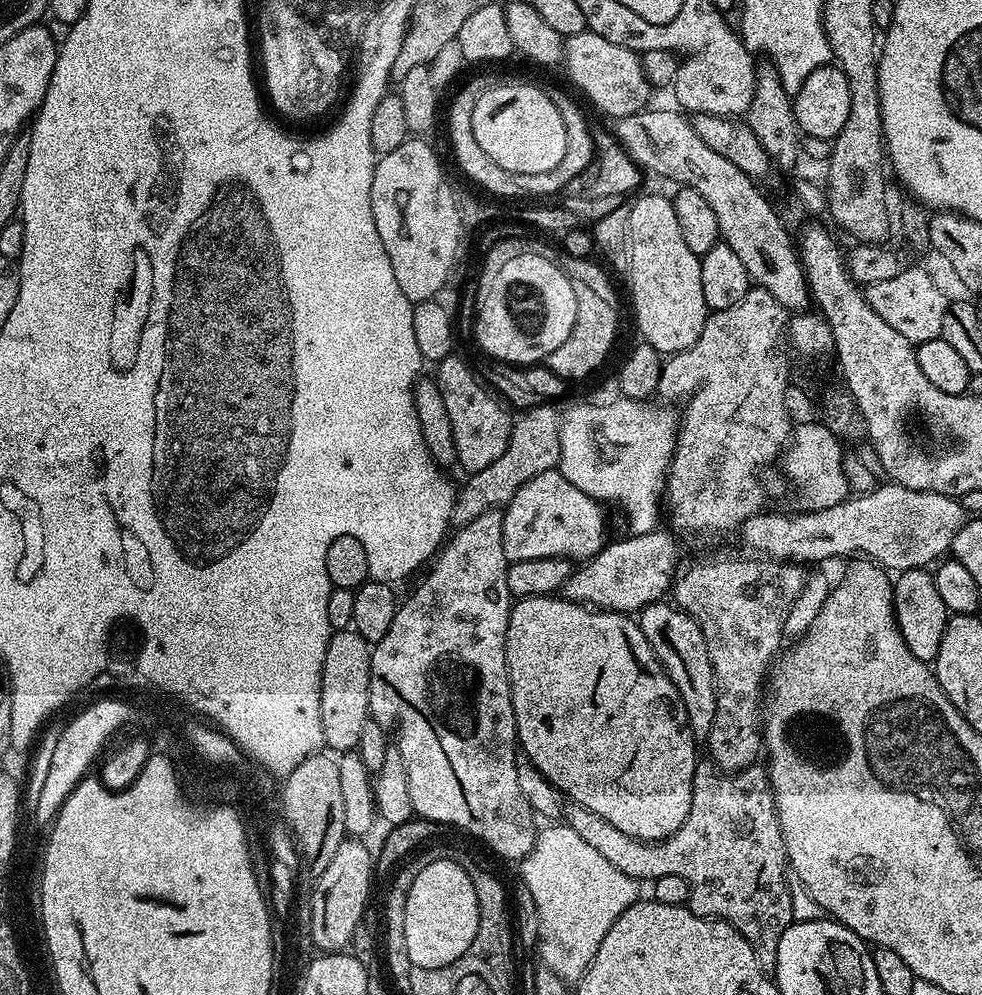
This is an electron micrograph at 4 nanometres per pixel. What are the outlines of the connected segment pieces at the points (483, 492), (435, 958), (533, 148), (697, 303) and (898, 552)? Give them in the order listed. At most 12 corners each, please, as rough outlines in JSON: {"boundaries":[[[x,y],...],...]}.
{"boundaries":[[[561,413],[515,417],[502,458],[459,485],[452,524],[503,509],[560,463]],[[448,860],[418,870],[406,954],[445,968],[469,949],[478,901]],[[497,83],[472,125],[502,170],[542,174],[566,154],[551,95]],[[672,200],[631,201],[643,343],[694,346],[710,309]],[[895,482],[796,516],[750,516],[747,551],[928,568],[966,523]]]}

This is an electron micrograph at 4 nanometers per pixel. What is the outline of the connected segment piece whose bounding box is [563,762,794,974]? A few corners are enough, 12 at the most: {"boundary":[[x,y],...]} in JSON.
{"boundary":[[696,765],[686,822],[622,834],[565,803],[606,862],[688,883],[686,907],[725,920],[776,971],[792,923],[788,855],[764,766]]}

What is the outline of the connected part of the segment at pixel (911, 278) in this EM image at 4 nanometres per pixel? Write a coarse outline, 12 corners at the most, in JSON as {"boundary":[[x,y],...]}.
{"boundary":[[925,267],[867,285],[878,316],[912,344],[941,337],[950,300]]}

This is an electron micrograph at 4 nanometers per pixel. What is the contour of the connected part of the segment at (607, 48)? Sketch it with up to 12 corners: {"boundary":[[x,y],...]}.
{"boundary":[[585,31],[563,67],[611,118],[645,111],[650,85],[632,49]]}

